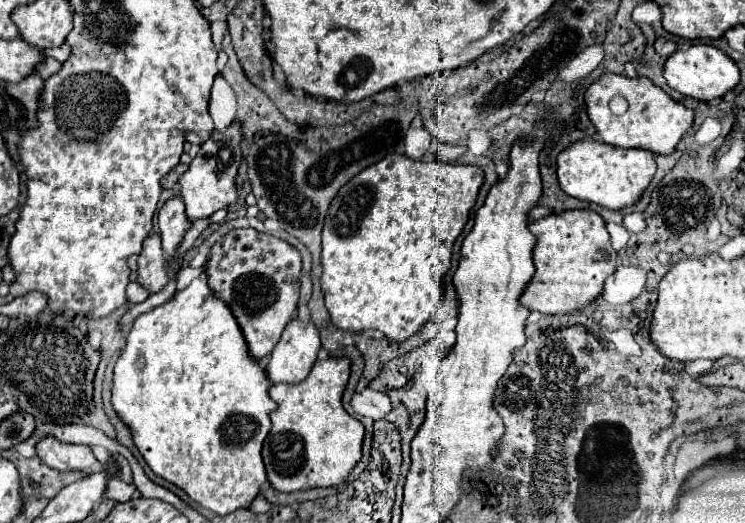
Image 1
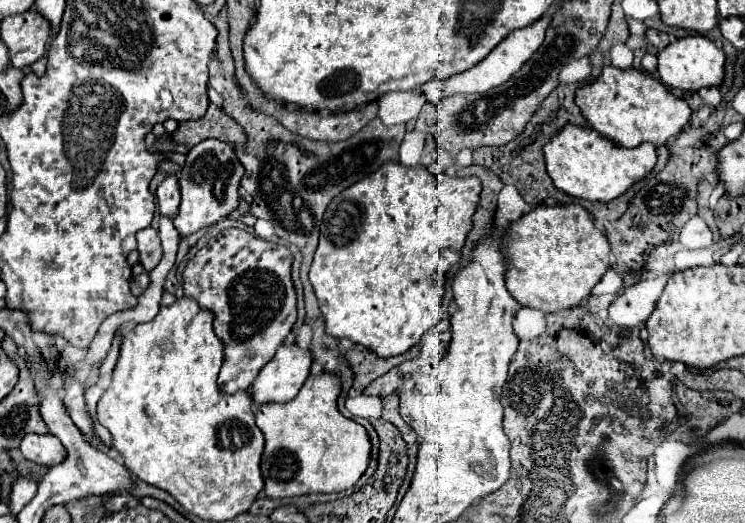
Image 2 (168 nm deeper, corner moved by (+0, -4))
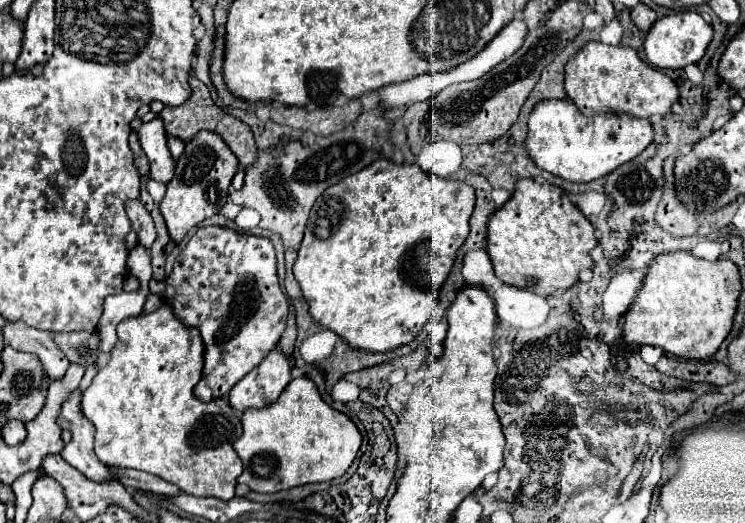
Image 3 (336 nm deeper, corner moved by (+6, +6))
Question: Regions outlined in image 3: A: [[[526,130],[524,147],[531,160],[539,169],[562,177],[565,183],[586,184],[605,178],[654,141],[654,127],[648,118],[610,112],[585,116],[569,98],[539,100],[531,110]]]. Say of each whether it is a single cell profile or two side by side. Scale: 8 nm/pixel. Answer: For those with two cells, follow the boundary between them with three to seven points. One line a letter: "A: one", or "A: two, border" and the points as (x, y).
A: one

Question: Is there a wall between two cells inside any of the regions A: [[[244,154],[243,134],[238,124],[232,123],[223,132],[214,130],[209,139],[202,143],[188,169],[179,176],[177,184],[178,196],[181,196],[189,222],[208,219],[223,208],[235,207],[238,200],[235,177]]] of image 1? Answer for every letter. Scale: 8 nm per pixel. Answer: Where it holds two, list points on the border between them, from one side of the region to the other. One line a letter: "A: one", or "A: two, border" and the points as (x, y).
A: one

